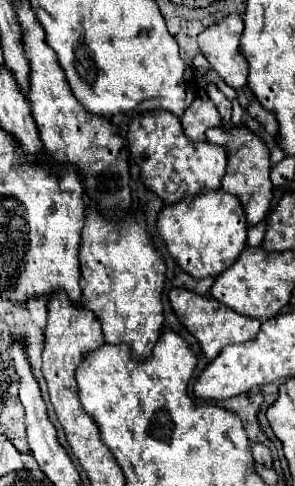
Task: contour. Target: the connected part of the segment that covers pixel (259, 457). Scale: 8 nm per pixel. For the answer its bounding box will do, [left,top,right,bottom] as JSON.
[252,442,272,468]

